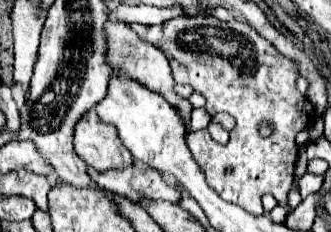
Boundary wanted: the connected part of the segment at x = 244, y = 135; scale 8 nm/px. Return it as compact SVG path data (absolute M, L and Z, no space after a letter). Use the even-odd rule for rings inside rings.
M174 17L160 25L132 25L132 29L144 39L162 49L162 53L168 57L172 75L176 83L192 85L194 91L202 93L206 97L206 111L210 115L216 115L218 111L226 111L236 119L236 127L230 131L230 141L226 145L216 146L216 142L209 136L207 129L191 132L186 137L186 143L200 165L204 169L208 185L228 203L240 205L252 215L262 215L262 195L272 193L276 201L284 207L288 203L288 191L294 181L294 164L296 161L296 143L294 137L298 131L308 129L308 125L314 119L314 107L312 103L296 89L296 79L300 77L298 63L294 59L284 57L276 51L272 43L268 43L264 37L260 37L254 29L250 29L246 23L224 23L216 17ZM260 123L272 125L272 135L264 137L260 135L258 127Z

